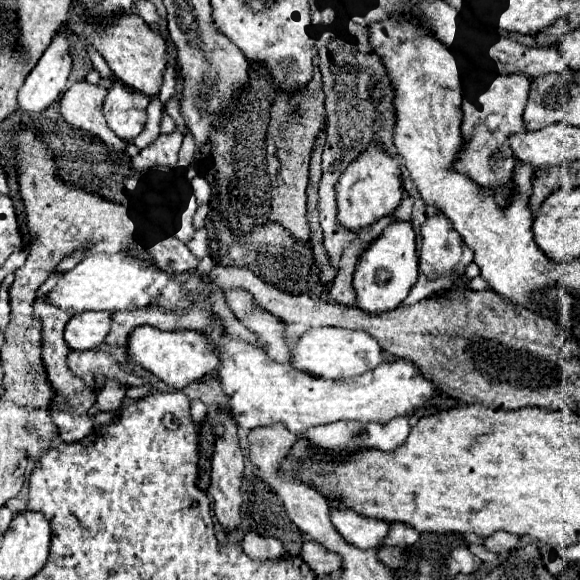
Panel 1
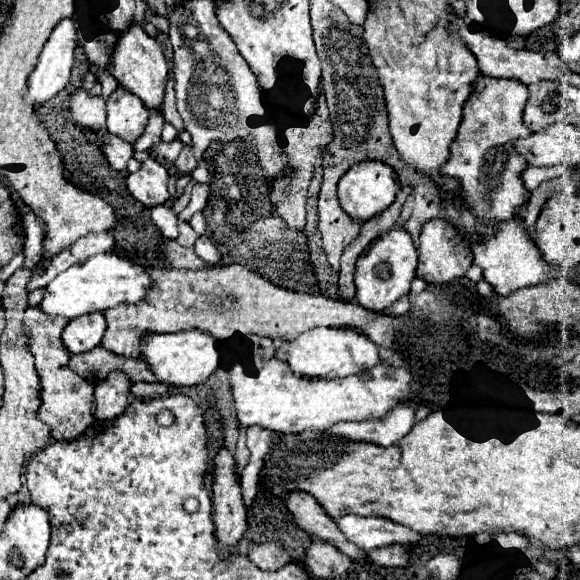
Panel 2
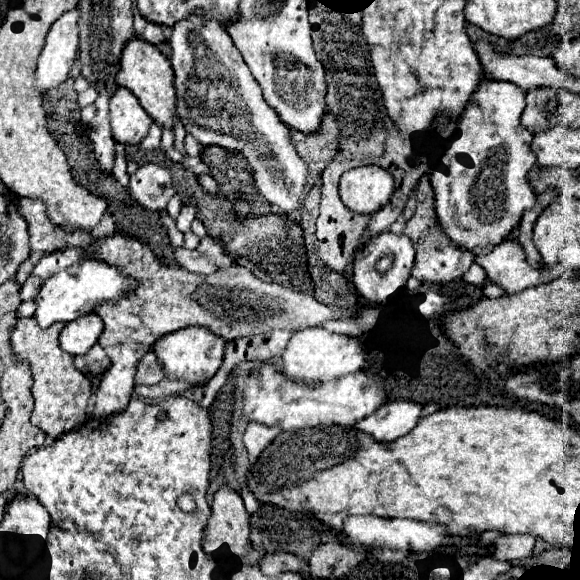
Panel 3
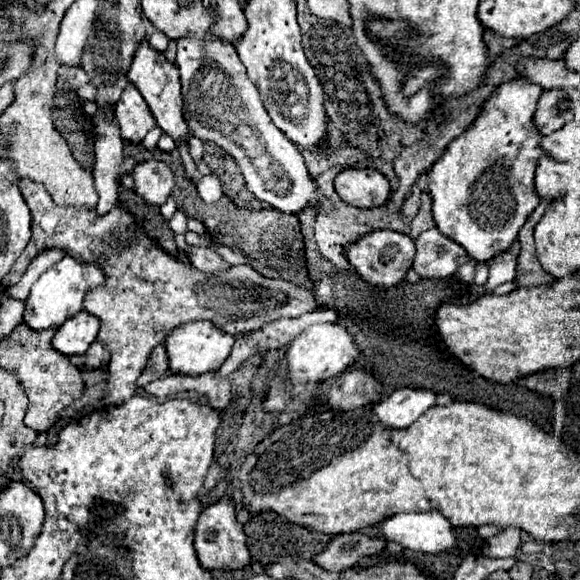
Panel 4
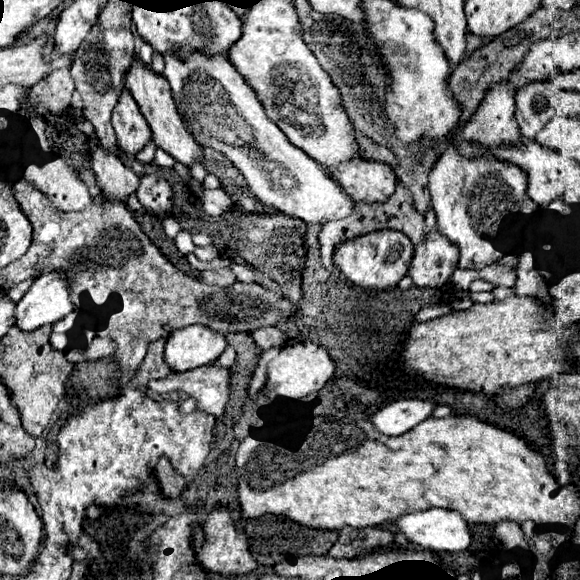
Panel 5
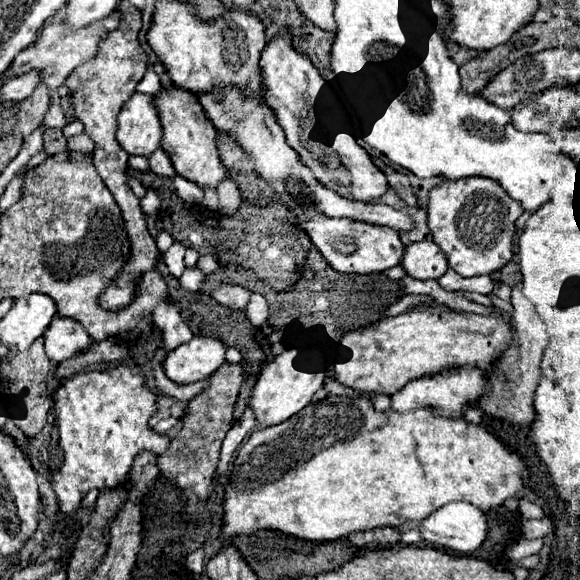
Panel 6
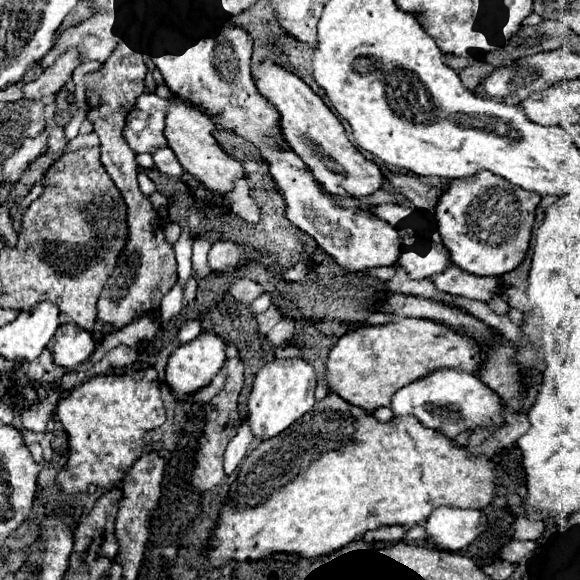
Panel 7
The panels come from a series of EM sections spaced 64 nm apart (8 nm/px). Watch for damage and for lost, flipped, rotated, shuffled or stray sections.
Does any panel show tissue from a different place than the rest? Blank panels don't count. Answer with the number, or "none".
none

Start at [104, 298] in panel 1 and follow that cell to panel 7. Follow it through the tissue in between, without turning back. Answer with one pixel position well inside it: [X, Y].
[23, 341]

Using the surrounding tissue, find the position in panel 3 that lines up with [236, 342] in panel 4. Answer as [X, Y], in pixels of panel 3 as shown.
[230, 349]

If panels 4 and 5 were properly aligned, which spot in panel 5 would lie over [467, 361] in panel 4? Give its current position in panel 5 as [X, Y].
[456, 371]

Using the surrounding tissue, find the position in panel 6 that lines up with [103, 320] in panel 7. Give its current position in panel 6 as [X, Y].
[95, 316]

